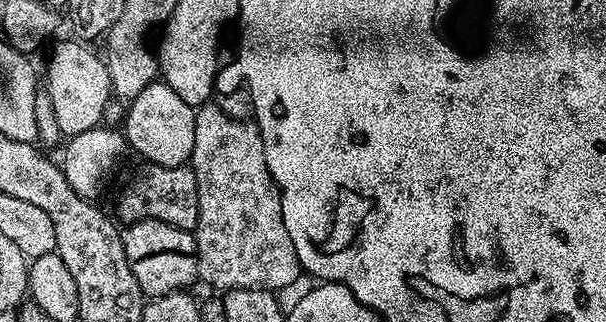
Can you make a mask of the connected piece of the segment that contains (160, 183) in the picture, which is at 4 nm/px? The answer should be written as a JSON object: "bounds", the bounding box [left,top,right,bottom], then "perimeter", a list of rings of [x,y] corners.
{"bounds":[117,164,199,230],"perimeter":[[[142,164],[142,169],[126,183],[117,197],[118,222],[132,223],[155,219],[171,227],[196,230],[199,219],[199,187],[195,183],[195,171],[188,164],[159,166]]]}

